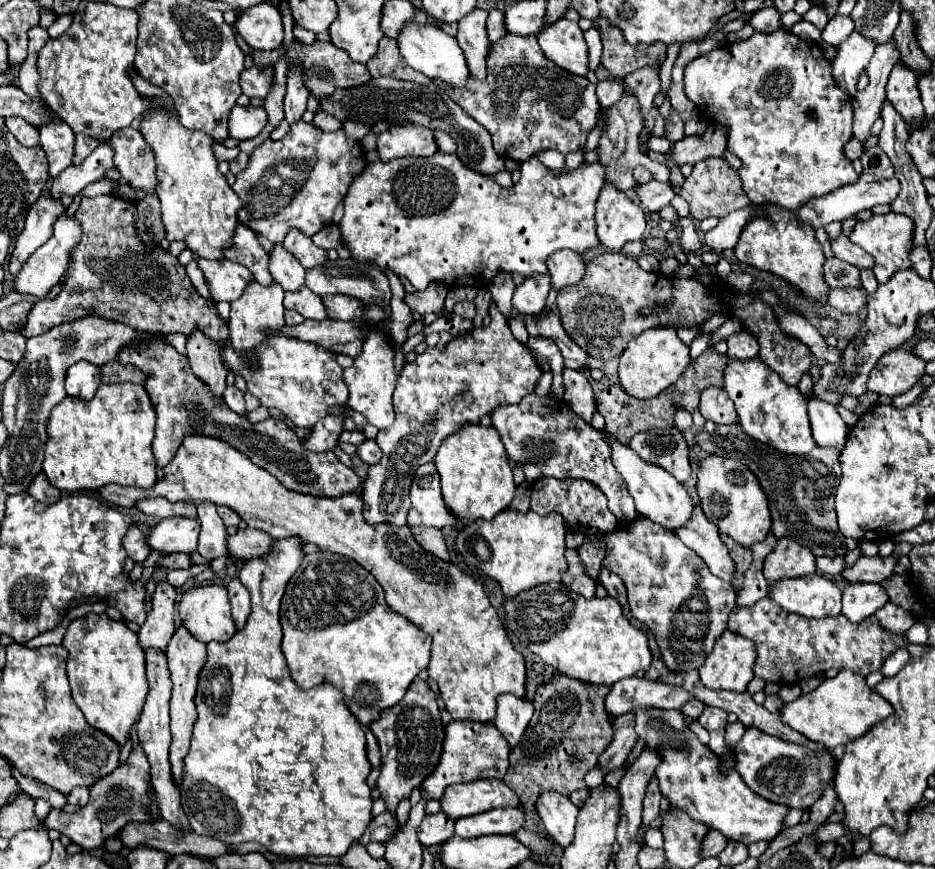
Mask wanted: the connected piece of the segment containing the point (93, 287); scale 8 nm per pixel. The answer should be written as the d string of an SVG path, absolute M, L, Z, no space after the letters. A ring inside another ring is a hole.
M100 195L94 199L82 199L76 219L80 219L84 235L66 269L70 277L58 297L38 301L34 305L28 315L26 329L22 329L24 337L42 335L54 325L96 313L102 317L120 319L140 333L150 335L190 335L194 327L200 327L218 343L228 339L226 323L218 317L214 303L196 293L184 265L180 265L168 251L160 247L148 249L136 239L134 213L136 203L120 197Z

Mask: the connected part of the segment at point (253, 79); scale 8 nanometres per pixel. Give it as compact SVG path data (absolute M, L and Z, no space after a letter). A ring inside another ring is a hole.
M252 65L240 73L242 93L248 97L266 99L274 83L274 65Z

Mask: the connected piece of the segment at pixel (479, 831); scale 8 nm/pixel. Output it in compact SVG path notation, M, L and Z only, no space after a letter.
M500 809L500 811L484 811L484 815L470 815L458 819L454 825L454 835L468 839L480 835L504 833L510 835L524 825L522 809Z

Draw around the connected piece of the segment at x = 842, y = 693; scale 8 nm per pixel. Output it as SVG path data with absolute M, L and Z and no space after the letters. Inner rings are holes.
M840 671L832 679L824 679L816 691L798 697L780 711L784 725L800 731L814 743L822 743L830 751L836 745L846 745L848 741L864 735L876 723L894 715L894 707L866 685L866 679L854 671Z

